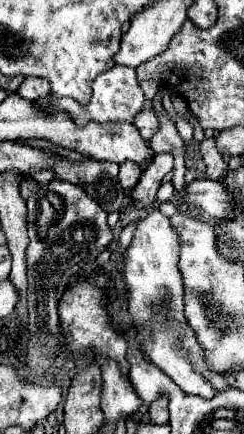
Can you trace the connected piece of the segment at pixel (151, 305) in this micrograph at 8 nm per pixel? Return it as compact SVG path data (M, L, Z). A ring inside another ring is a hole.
M160 211L148 213L148 217L138 223L132 243L124 253L124 277L130 293L128 305L134 325L146 323L152 331L152 337L144 341L144 351L150 355L150 361L156 363L170 379L174 379L174 383L182 391L190 395L212 397L214 387L198 371L194 371L188 357L180 353L182 323L186 321L186 317L182 301L182 277L178 271L178 249L180 243L176 231L172 229L170 219Z

